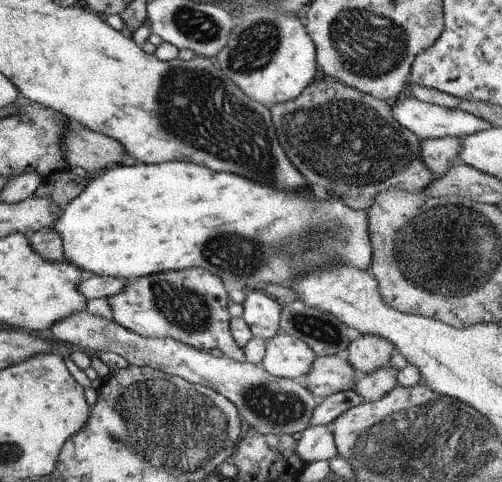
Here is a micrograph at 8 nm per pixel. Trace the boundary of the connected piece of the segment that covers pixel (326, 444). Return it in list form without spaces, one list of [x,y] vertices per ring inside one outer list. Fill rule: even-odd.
[[[309,425],[298,440],[296,450],[307,465],[319,460],[328,461],[338,455],[330,425]]]

